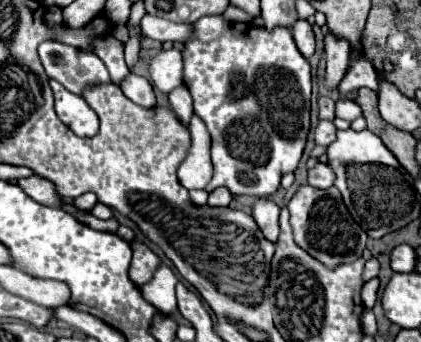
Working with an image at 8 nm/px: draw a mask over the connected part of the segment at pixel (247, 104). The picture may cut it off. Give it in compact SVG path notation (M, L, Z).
M205 16L193 24L193 34L183 42L183 82L195 104L195 114L211 134L213 178L205 186L213 192L225 186L231 196L265 198L277 192L285 172L293 172L301 160L309 134L311 66L295 46L289 28L265 30L245 22L227 22L223 16Z

